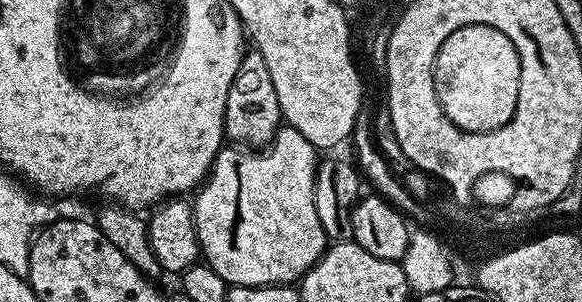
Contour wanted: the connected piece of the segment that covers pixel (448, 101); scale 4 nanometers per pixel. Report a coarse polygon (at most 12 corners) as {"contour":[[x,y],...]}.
{"contour":[[496,25],[448,39],[434,87],[460,135],[518,119],[522,53]]}

